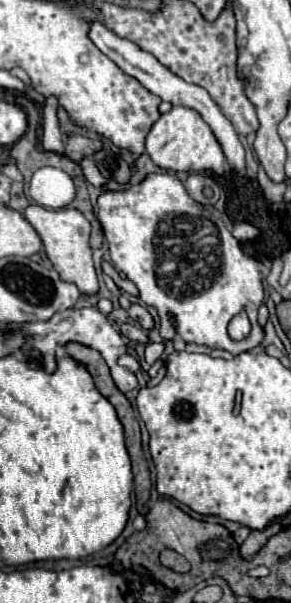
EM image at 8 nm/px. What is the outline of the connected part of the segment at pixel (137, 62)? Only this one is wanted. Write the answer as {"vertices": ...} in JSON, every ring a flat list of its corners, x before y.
{"vertices":[[91,19,91,21,89,21,89,39,93,41,93,45,95,45,101,53,105,53,113,63,117,63,117,67,123,69,123,73,135,77,145,89,149,89,149,91,151,91,153,95,157,95,159,99,169,101,171,105,183,105,183,107,191,107,191,109,199,111,201,117,203,117,203,119,209,123,209,127,213,129,215,137,219,139,221,147,223,147,223,151,225,151,225,157,229,159,229,165,231,165,239,175,245,175,245,151,243,151,243,145,241,145,241,141,239,141,239,135,235,133,231,121,221,113,219,105,215,105,215,101,211,99,211,95,209,95,203,87,199,87,199,85,195,85,195,83,183,81,179,75,171,73,171,69,167,69,165,65,159,65,159,61,155,61,155,57,151,57,151,53,139,49,133,41,127,41,127,39,119,37,117,33,113,33,111,29,107,29,101,19]]}

